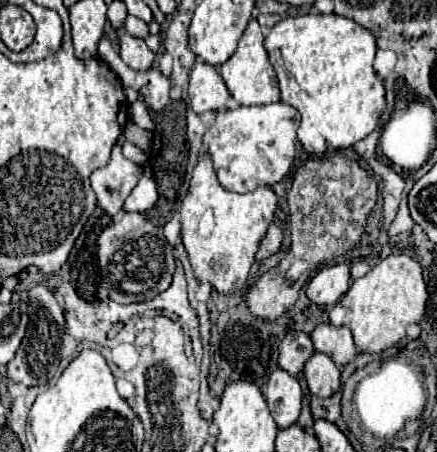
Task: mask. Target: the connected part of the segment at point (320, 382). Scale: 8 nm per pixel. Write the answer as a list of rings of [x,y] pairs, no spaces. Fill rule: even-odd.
[[[313,353],[311,359],[305,363],[303,373],[311,395],[317,397],[331,397],[341,385],[339,369],[331,361],[331,357],[323,353]]]

